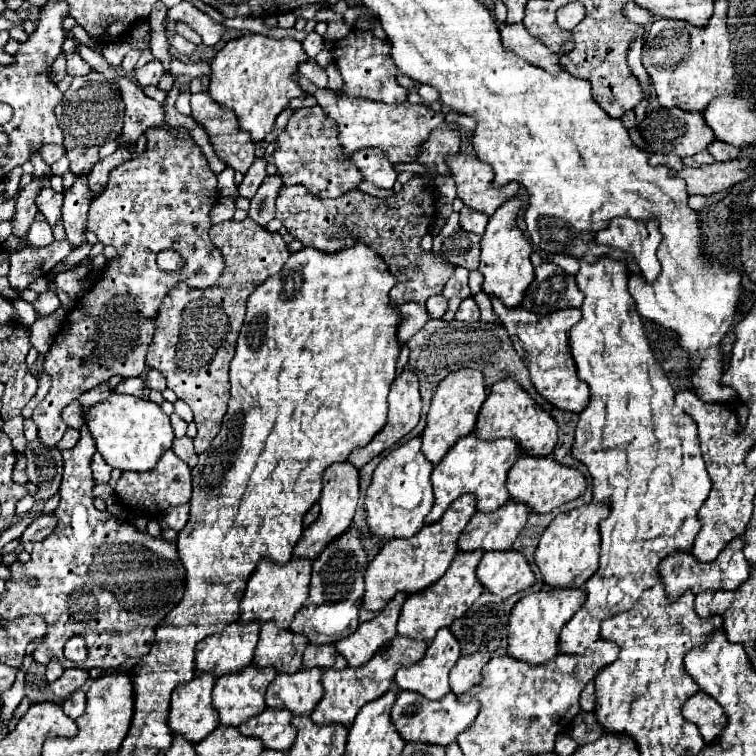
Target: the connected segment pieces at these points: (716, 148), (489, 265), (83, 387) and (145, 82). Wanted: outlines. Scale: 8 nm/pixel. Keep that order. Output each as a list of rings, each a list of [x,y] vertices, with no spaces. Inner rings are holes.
[[[715,140],[713,146],[709,146],[709,152],[713,154],[713,158],[715,158],[717,162],[735,160],[735,158],[739,158],[739,154],[741,154],[739,148],[733,148],[733,146],[729,146],[729,144],[721,142],[721,140]]]
[[[523,196],[503,202],[497,208],[497,212],[489,218],[487,230],[481,238],[481,264],[479,264],[479,272],[483,274],[481,290],[487,296],[499,298],[509,308],[517,308],[523,302],[523,294],[535,278],[533,264],[529,260],[531,244],[525,240],[523,232],[517,226],[517,214],[521,212],[521,208],[523,208]]]
[[[149,128],[147,130],[147,150],[119,166],[115,166],[109,174],[109,182],[103,194],[91,202],[87,216],[88,229],[94,232],[105,246],[113,246],[119,250],[119,258],[107,262],[107,270],[99,282],[85,292],[77,306],[67,314],[61,334],[57,334],[53,346],[45,354],[43,370],[51,376],[53,384],[49,394],[43,398],[39,408],[33,410],[33,422],[39,430],[39,440],[53,448],[63,438],[67,424],[61,418],[61,410],[73,402],[83,392],[107,382],[111,376],[141,376],[145,370],[145,354],[149,342],[153,340],[157,308],[165,294],[179,282],[195,284],[195,288],[209,288],[219,280],[223,272],[221,256],[209,240],[209,212],[217,202],[217,180],[211,172],[201,148],[193,142],[189,130],[185,128]],[[163,248],[173,248],[185,260],[185,266],[179,272],[163,272],[159,270],[155,256]]]
[[[155,60],[151,64],[145,64],[143,68],[139,68],[139,70],[133,72],[133,78],[135,78],[135,82],[141,88],[145,88],[145,86],[157,86],[159,80],[161,80],[161,76],[163,76],[163,66],[161,66],[159,60]]]

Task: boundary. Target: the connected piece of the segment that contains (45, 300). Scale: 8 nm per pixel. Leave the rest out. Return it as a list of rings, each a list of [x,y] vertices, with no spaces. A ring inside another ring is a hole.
[[[53,290],[43,292],[43,294],[33,302],[33,308],[35,308],[37,318],[43,318],[43,316],[53,314],[59,306],[61,306],[61,302],[59,302],[59,298],[57,298],[57,294],[55,294]]]

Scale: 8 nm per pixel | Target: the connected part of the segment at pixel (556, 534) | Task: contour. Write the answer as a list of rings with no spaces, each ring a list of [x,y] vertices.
[[[591,502],[571,512],[559,514],[545,530],[539,546],[533,554],[535,564],[541,570],[543,582],[551,588],[581,588],[599,568],[599,522],[609,514],[607,504]]]

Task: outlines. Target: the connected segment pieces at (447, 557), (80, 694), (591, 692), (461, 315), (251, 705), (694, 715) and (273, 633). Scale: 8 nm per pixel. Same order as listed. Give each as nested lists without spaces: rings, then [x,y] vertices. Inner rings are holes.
[[[465,494],[457,498],[453,506],[449,506],[449,510],[443,514],[439,522],[423,526],[413,538],[387,542],[365,570],[365,594],[361,602],[363,608],[371,612],[379,612],[395,594],[403,592],[411,596],[435,584],[447,572],[449,564],[453,562],[457,554],[457,538],[473,514],[475,514],[473,498],[471,494]]]
[[[77,690],[73,692],[65,702],[63,702],[63,710],[69,718],[79,718],[79,714],[85,710],[85,692],[83,690]]]
[[[589,682],[589,686],[585,686],[585,690],[579,698],[579,706],[583,712],[593,712],[593,702],[595,702],[595,684]]]
[[[467,298],[461,302],[459,310],[455,312],[455,320],[461,320],[461,322],[477,322],[479,320],[479,308],[473,298]]]
[[[253,664],[245,674],[235,678],[217,678],[213,688],[213,708],[219,714],[223,726],[237,728],[245,720],[265,710],[265,690],[277,674],[273,670],[253,670]]]
[[[705,692],[693,694],[683,704],[681,712],[687,722],[691,722],[699,728],[699,732],[707,744],[711,744],[717,738],[717,734],[721,734],[721,726],[725,724],[725,712]]]
[[[273,622],[261,626],[253,664],[259,668],[275,668],[279,674],[295,674],[301,670],[307,638],[291,630],[277,630]]]

